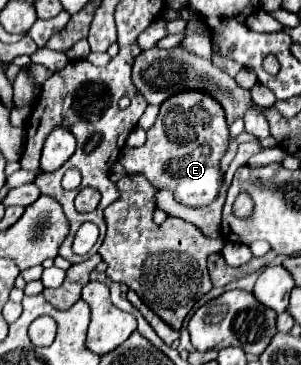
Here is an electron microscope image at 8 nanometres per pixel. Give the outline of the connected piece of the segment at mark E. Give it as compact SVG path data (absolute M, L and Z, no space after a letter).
M178 93L162 103L160 115L148 131L146 145L122 149L120 165L128 173L144 175L156 189L172 189L176 199L184 205L210 205L222 185L218 163L228 147L228 123L214 125L214 121L220 119L224 119L224 111L212 97L204 93Z

